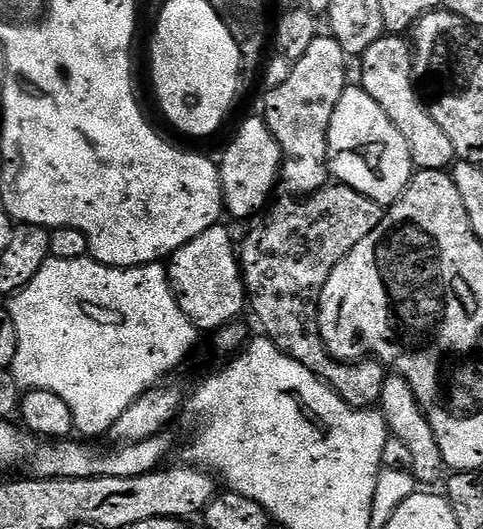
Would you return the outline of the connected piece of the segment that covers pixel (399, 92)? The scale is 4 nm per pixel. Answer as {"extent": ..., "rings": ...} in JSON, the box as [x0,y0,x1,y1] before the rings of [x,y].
{"extent":[359,33,455,171],"rings":[[[386,33],[379,41],[375,41],[375,45],[371,45],[371,49],[360,55],[359,63],[361,63],[359,85],[368,95],[375,97],[383,113],[391,117],[395,129],[403,133],[413,158],[414,168],[417,171],[444,171],[452,168],[455,156],[451,149],[451,140],[445,136],[443,129],[439,129],[439,125],[435,125],[415,86],[412,46],[402,36]]]}

